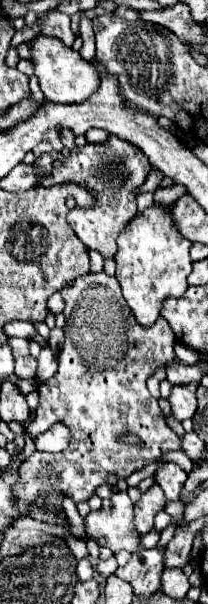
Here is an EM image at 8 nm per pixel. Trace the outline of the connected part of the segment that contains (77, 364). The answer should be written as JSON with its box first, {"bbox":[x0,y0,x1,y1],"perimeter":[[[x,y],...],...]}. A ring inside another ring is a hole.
{"bbox":[16,273,182,513],"perimeter":[[[88,273],[78,277],[62,287],[62,295],[66,299],[64,315],[64,335],[66,341],[58,355],[58,371],[46,383],[38,387],[40,405],[36,409],[36,417],[50,417],[50,425],[62,421],[72,429],[72,441],[62,453],[42,453],[34,451],[18,469],[20,481],[16,481],[16,497],[20,497],[20,513],[28,509],[28,505],[36,505],[36,501],[48,501],[48,509],[60,509],[64,513],[62,501],[70,497],[74,503],[88,501],[96,487],[104,485],[110,475],[116,479],[126,479],[134,471],[146,467],[148,463],[158,461],[168,451],[182,449],[178,435],[168,427],[166,417],[162,415],[158,401],[150,395],[146,387],[146,379],[154,373],[156,367],[166,365],[174,359],[176,337],[162,317],[152,327],[142,327],[134,321],[126,301],[120,293],[120,285],[116,277],[108,277],[102,273]],[[126,435],[136,435],[140,445],[126,443]]]}

